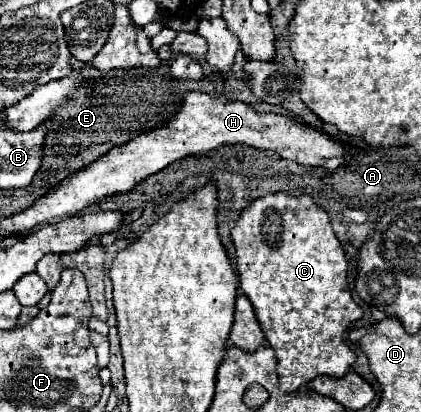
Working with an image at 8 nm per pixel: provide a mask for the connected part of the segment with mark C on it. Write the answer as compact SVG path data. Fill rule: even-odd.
M275 192L255 198L233 226L233 244L239 270L239 286L251 300L255 316L263 328L269 346L275 350L279 388L283 392L297 392L317 376L341 378L355 362L355 354L343 342L347 326L363 316L363 310L353 302L347 284L345 252L331 228L327 212L313 202L309 194L289 196ZM271 196L277 202L271 202Z

